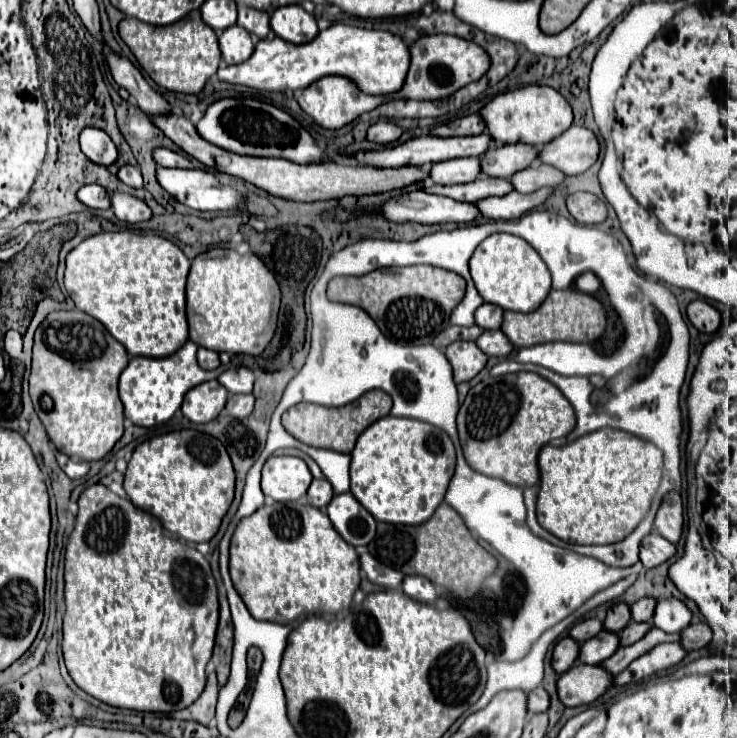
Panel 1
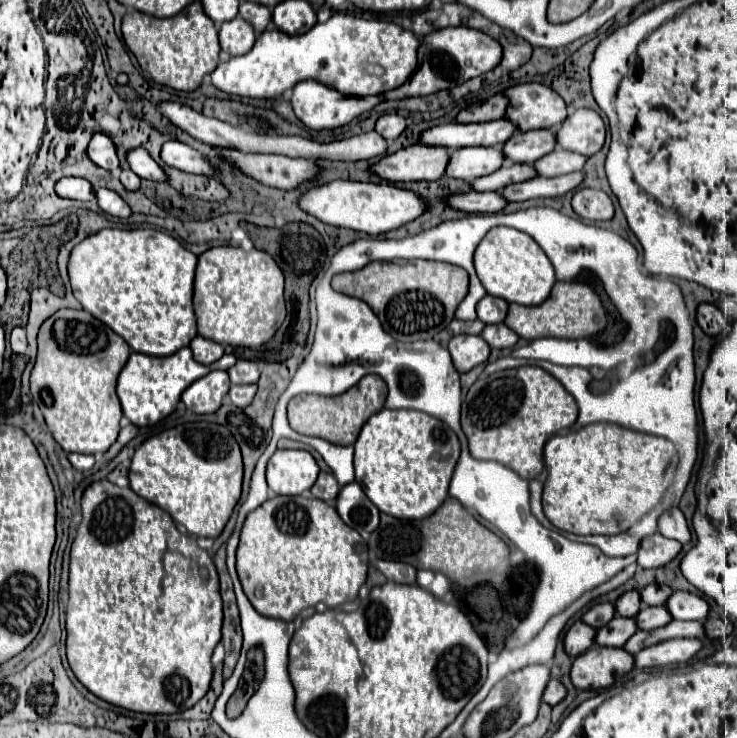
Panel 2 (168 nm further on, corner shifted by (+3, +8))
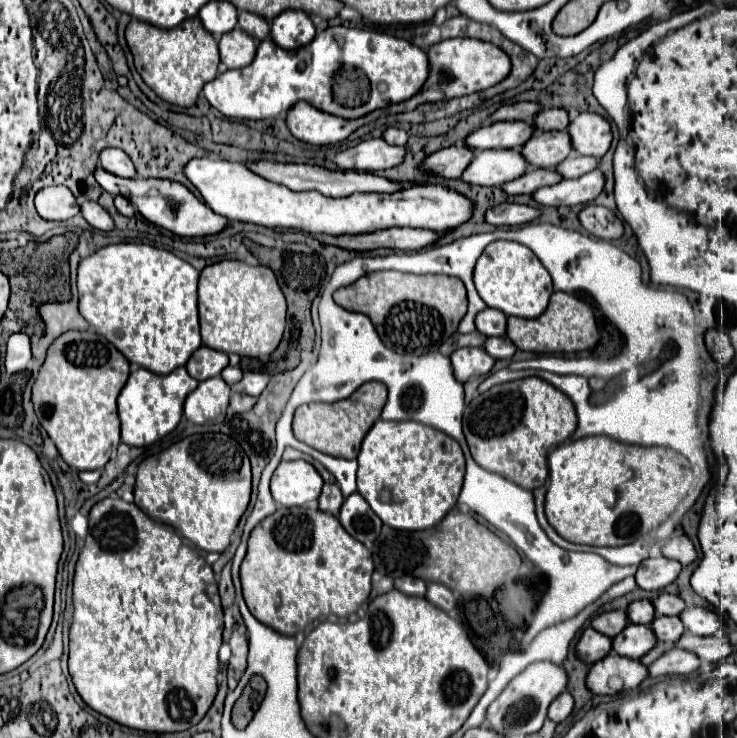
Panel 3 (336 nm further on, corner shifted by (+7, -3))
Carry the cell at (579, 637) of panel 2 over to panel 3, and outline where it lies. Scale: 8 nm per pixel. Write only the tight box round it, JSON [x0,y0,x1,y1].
[576,628,612,664]

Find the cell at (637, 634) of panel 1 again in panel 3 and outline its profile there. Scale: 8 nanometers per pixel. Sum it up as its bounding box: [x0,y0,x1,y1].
[652,616,686,644]

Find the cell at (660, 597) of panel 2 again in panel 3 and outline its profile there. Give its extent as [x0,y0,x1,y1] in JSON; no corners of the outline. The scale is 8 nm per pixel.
[654,592,686,616]

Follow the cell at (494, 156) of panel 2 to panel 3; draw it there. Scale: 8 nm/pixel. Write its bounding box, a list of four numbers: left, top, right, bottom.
[462,148,528,186]

